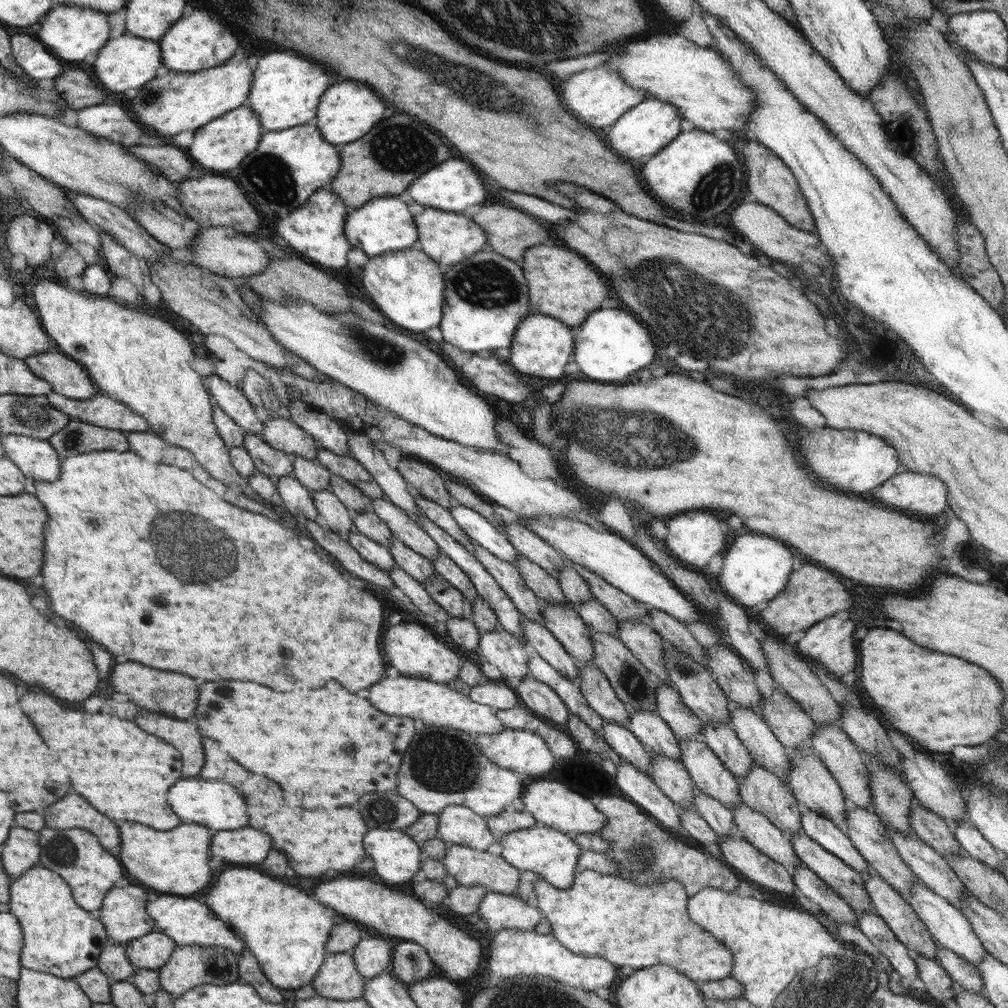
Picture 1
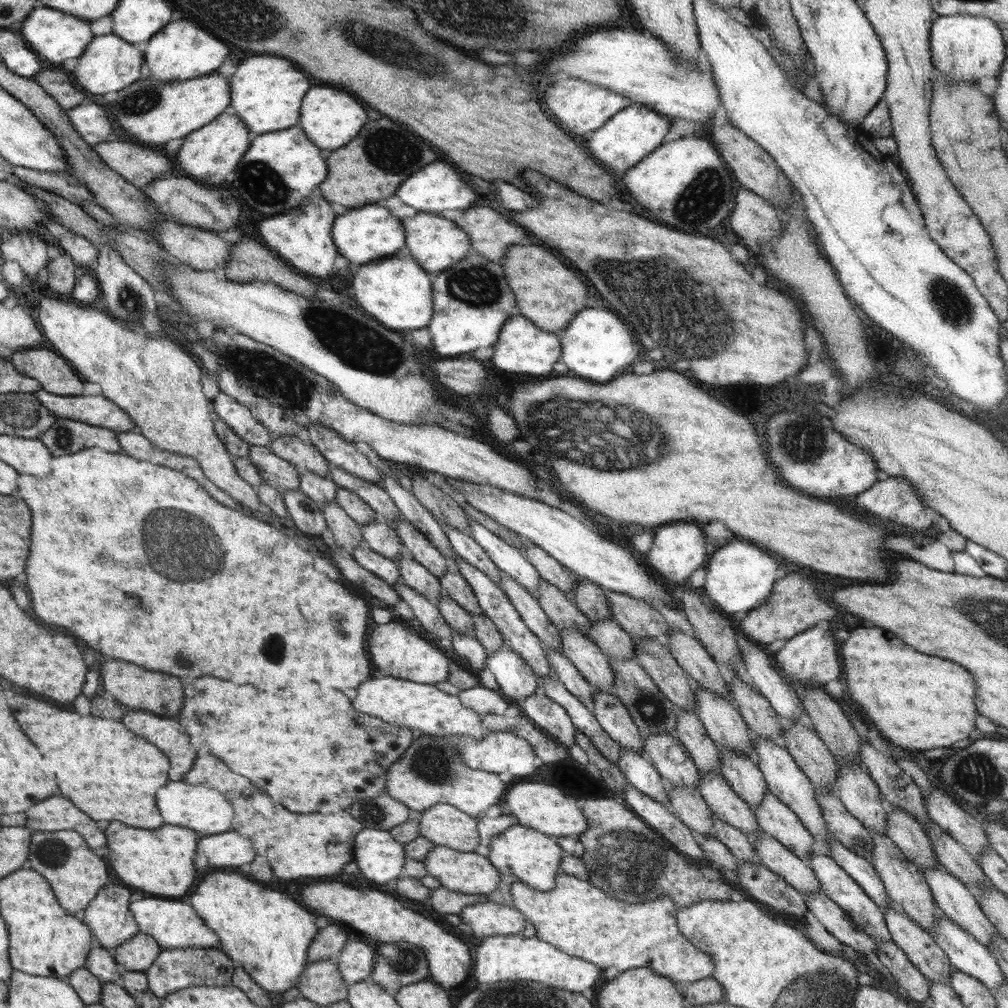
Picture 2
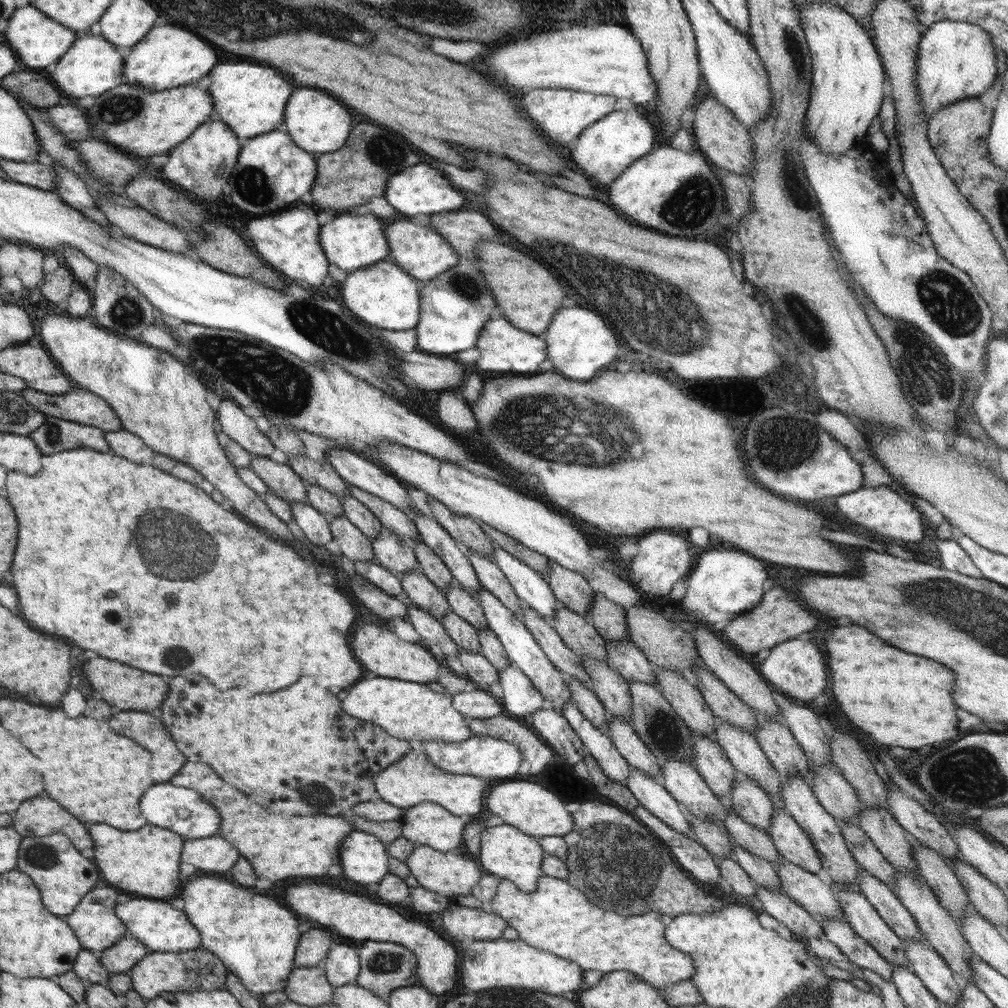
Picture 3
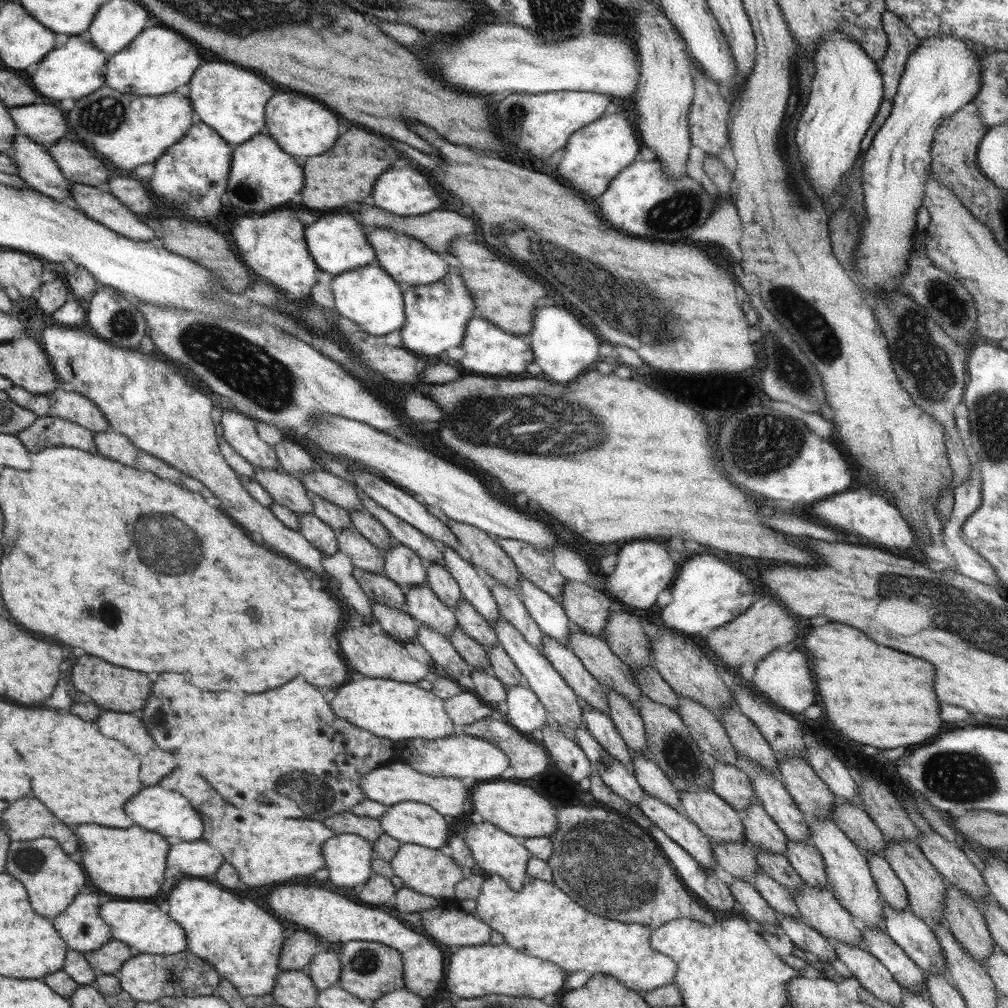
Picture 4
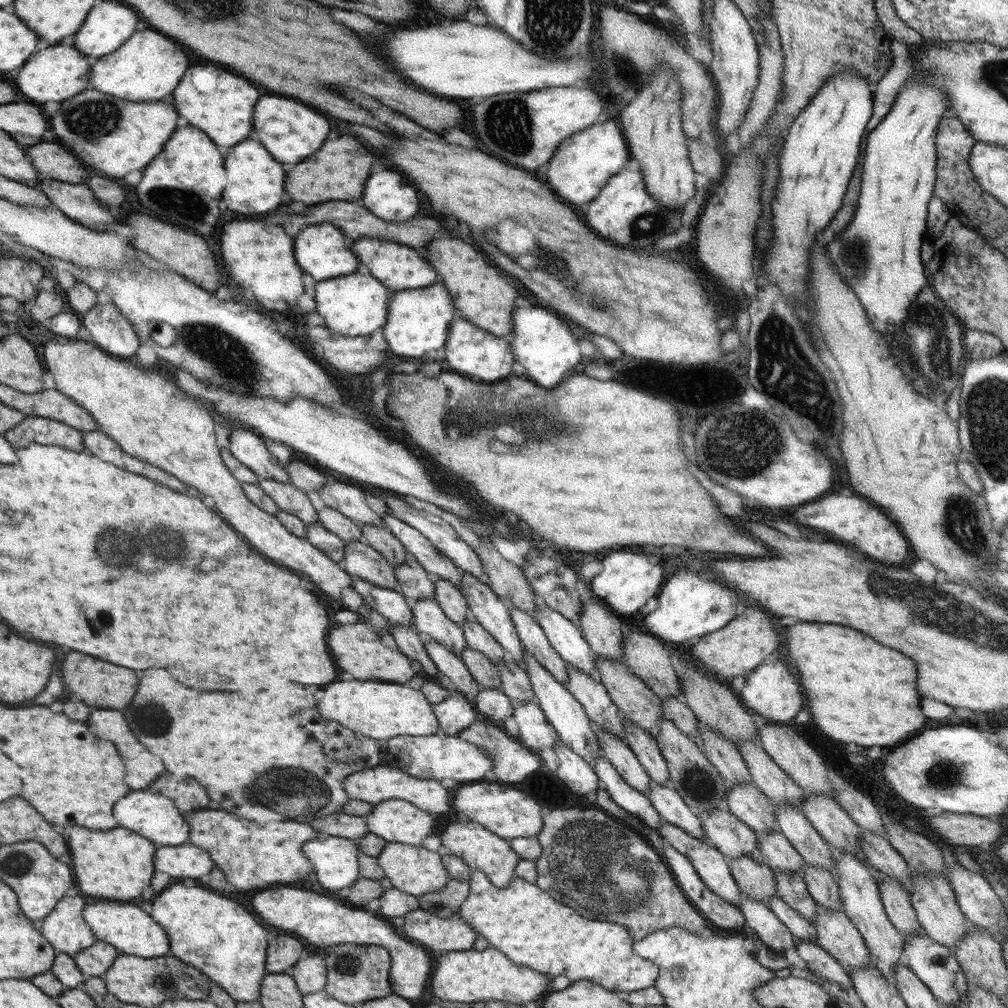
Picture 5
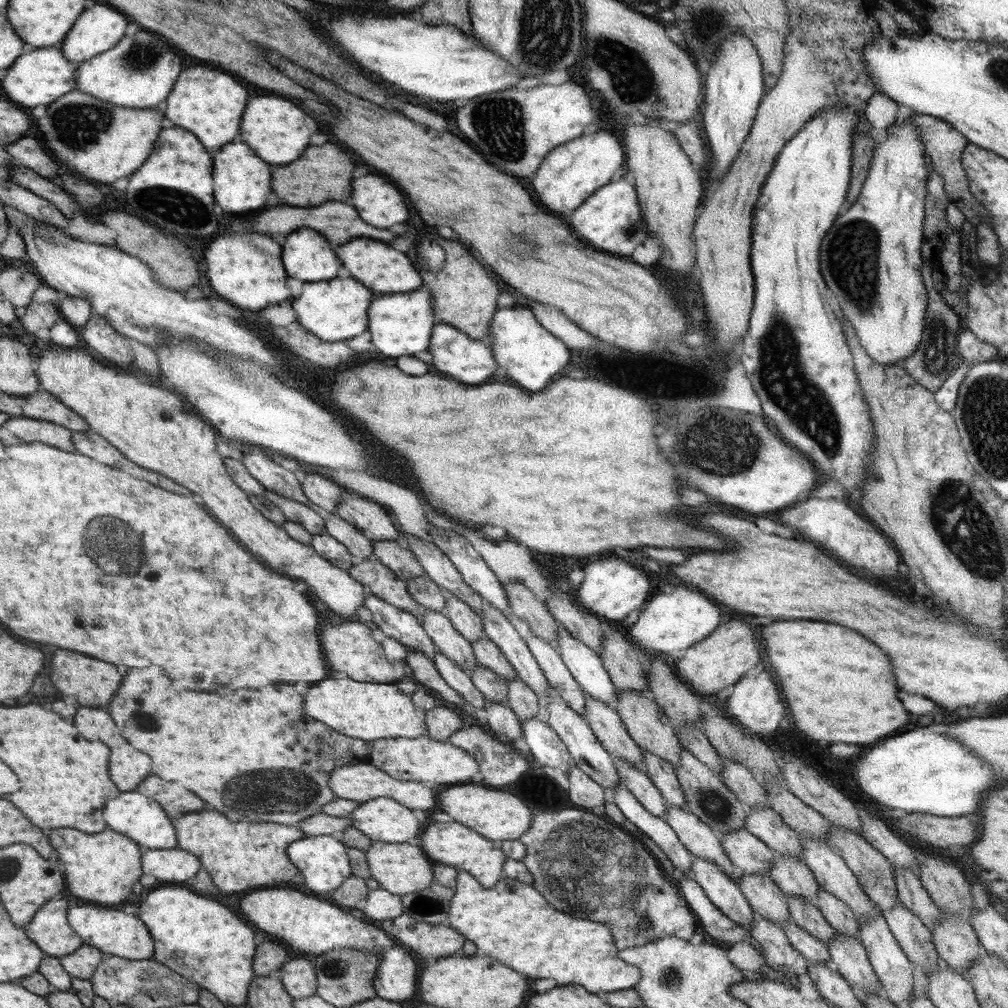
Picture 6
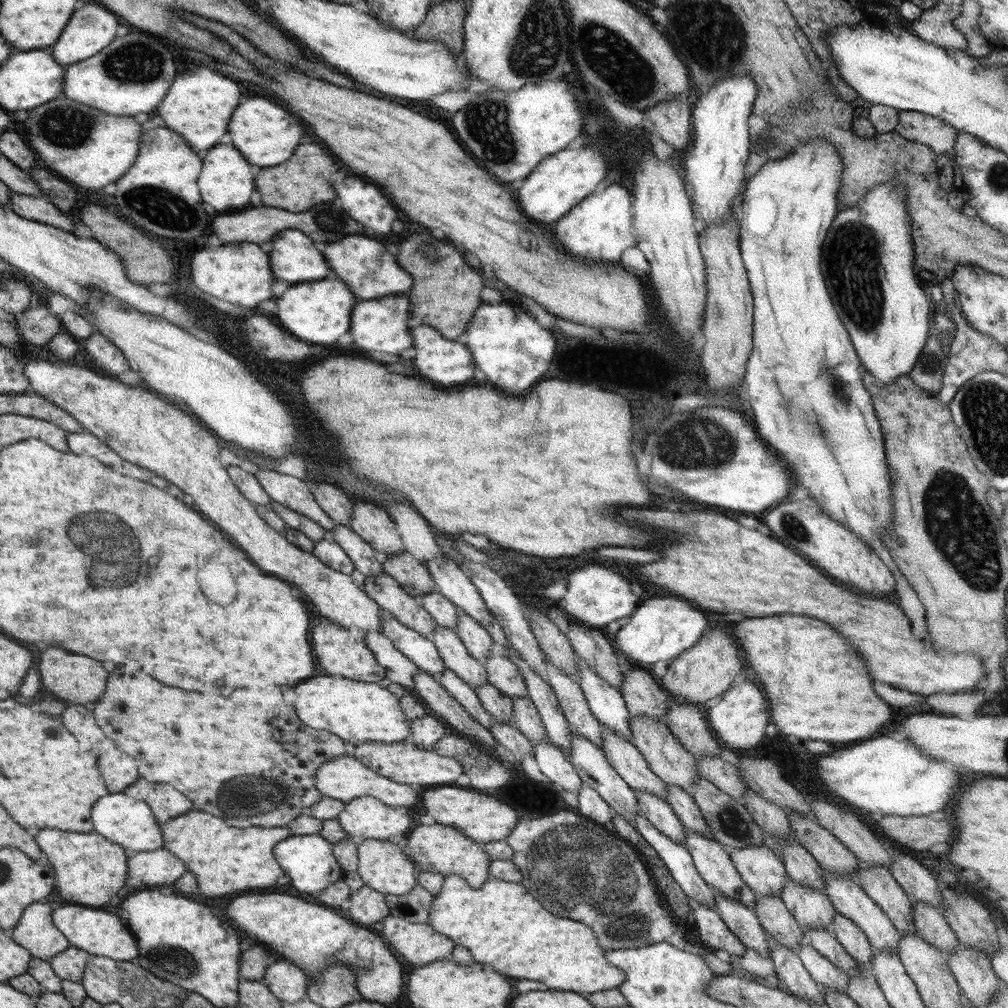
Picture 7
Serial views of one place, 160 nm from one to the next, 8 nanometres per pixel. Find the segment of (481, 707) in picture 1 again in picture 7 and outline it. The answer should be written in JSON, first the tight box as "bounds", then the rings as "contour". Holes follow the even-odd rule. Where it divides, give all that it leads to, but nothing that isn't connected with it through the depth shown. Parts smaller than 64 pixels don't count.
{"bounds":[294,676,411,743],"contour":[[[316,676],[294,686],[294,694],[300,721],[315,730],[334,733],[344,743],[400,743],[407,741],[411,734],[411,722],[402,713],[399,699],[386,689],[385,683]]]}

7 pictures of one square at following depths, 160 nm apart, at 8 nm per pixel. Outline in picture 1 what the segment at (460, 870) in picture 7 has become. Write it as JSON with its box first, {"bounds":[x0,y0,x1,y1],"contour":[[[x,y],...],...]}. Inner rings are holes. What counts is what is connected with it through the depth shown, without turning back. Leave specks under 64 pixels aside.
{"bounds":[500,825,582,889],"contour":[[[534,825],[505,834],[500,842],[504,845],[500,856],[520,871],[535,872],[540,879],[560,889],[572,886],[577,870],[577,860],[582,850],[574,843],[573,834],[564,834],[547,826]]]}

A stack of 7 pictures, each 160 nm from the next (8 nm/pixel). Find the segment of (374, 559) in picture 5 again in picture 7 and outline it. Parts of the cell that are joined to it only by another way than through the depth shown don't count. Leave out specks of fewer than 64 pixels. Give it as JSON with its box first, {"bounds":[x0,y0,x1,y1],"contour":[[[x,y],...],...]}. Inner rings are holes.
{"bounds":[362,572,437,636],"contour":[[[383,572],[380,576],[366,576],[362,586],[367,595],[388,611],[398,622],[415,630],[422,636],[429,636],[437,628],[437,622],[421,605],[420,599],[410,596],[390,575]]]}

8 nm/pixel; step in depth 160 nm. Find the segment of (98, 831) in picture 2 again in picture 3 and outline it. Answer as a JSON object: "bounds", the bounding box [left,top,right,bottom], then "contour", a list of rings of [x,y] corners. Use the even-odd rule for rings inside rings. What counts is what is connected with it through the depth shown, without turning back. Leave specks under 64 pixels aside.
{"bounds":[11,798,95,858],"contour":[[[32,798],[28,804],[20,804],[12,816],[11,827],[20,833],[20,836],[48,836],[61,832],[88,858],[93,858],[95,842],[84,828],[80,820],[76,820],[72,814],[62,810],[54,800],[50,798]]]}

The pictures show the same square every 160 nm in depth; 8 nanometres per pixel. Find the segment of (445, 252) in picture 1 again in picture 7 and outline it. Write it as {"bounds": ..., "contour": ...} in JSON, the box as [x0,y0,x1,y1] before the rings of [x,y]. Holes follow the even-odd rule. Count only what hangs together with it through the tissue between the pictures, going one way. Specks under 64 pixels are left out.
{"bounds":[321,236,412,300],"contour":[[[348,236],[338,242],[321,245],[321,252],[331,270],[338,274],[358,300],[382,299],[391,295],[407,294],[412,288],[412,277],[396,261],[396,257],[384,252],[384,244],[366,236]]]}

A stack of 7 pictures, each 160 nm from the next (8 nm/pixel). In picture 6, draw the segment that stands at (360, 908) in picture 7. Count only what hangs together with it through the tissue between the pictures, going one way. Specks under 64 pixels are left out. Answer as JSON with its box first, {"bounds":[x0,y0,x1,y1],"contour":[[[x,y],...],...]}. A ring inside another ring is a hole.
{"bounds":[361,887,403,922],"contour":[[[379,887],[369,890],[361,908],[370,920],[382,922],[400,916],[403,913],[401,904],[400,896]]]}

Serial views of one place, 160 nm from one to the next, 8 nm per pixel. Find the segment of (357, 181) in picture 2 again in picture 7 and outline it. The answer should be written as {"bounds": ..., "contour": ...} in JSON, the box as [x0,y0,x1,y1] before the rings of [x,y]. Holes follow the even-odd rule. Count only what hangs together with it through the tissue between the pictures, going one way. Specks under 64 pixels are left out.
{"bounds":[256,144,340,212],"contour":[[[300,144],[300,148],[296,148],[296,156],[292,156],[288,164],[280,164],[276,168],[260,168],[260,172],[256,174],[256,190],[260,192],[264,206],[282,208],[288,212],[304,212],[318,202],[330,202],[336,198],[330,186],[330,176],[338,168],[340,166],[336,164],[336,160],[328,156],[322,146]]]}

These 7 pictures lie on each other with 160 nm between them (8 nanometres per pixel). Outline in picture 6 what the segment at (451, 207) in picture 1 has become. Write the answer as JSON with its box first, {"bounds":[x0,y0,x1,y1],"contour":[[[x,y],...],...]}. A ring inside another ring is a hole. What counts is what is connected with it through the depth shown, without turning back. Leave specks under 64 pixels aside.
{"bounds":[352,176,410,228],"contour":[[[362,176],[352,180],[352,206],[366,224],[376,228],[390,228],[410,216],[400,190],[380,176]]]}

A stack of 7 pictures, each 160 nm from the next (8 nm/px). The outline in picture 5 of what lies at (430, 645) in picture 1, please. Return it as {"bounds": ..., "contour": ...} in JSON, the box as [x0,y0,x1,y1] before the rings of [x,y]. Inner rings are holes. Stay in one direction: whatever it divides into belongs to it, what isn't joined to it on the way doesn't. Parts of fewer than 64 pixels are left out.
{"bounds":[328,618,414,684],"contour":[[[361,618],[356,623],[341,624],[332,628],[332,636],[328,636],[328,648],[332,648],[332,656],[336,656],[336,664],[340,664],[343,672],[352,674],[356,680],[387,681],[404,684],[414,674],[410,666],[410,657],[404,656],[397,648],[388,648],[378,634],[368,630],[366,619]]]}

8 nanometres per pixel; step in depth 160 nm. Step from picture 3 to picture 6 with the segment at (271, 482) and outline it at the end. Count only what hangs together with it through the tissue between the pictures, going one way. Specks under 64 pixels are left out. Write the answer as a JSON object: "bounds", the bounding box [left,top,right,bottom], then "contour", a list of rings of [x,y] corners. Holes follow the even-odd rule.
{"bounds":[264,490,327,534],"contour":[[[265,490],[264,496],[275,504],[278,508],[281,508],[284,517],[292,522],[297,522],[300,526],[303,526],[310,534],[326,534],[327,527],[326,522],[322,519],[312,508],[306,504],[300,504],[295,500],[290,500],[286,496],[280,496],[271,490]]]}

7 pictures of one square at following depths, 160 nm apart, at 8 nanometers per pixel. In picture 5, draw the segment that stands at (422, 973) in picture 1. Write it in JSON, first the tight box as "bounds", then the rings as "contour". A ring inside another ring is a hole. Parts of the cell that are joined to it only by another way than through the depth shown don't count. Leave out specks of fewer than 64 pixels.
{"bounds":[323,944,391,1006],"contour":[[[338,944],[330,948],[326,958],[323,958],[326,966],[327,985],[323,988],[336,1000],[344,1004],[359,1006],[361,1003],[390,996],[391,956],[386,948],[372,944]]]}

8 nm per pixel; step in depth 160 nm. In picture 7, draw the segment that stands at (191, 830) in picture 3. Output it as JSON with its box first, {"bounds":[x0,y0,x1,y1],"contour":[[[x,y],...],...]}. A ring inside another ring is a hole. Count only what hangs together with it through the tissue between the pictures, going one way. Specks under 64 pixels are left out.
{"bounds":[91,794,164,852],"contour":[[[108,794],[103,796],[100,804],[94,804],[91,819],[94,830],[101,834],[104,839],[108,839],[114,844],[120,845],[124,851],[128,852],[152,852],[162,849],[164,846],[164,836],[159,822],[156,820],[151,807],[144,802],[138,802],[126,794]]]}

